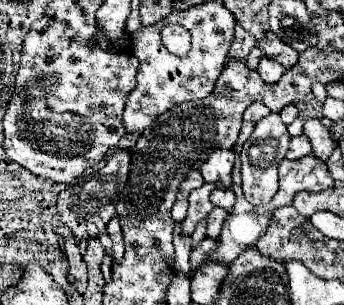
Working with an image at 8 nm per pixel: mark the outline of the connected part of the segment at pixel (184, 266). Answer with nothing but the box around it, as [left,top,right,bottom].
[175,224,193,278]

